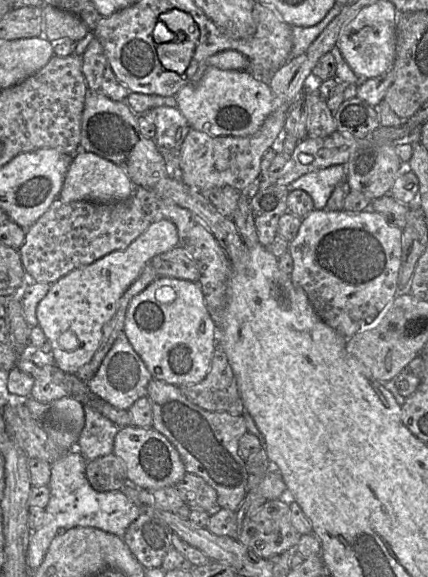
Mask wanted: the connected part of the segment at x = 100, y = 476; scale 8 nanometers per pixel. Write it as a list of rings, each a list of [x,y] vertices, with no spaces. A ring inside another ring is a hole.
[[[114,453],[87,462],[86,478],[99,492],[120,490],[128,481],[123,461]]]

